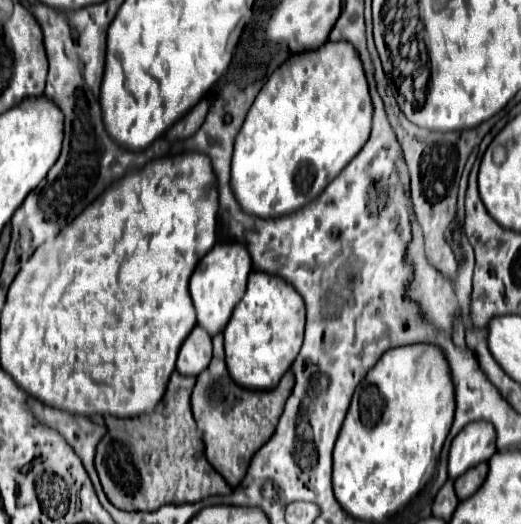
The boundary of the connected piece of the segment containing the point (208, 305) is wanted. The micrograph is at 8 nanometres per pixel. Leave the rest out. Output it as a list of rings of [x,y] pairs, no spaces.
[[[239,242],[233,244],[215,244],[207,256],[203,256],[191,276],[189,292],[197,310],[197,324],[209,334],[219,334],[227,326],[233,308],[245,294],[247,276],[251,272],[251,256],[247,248]]]

